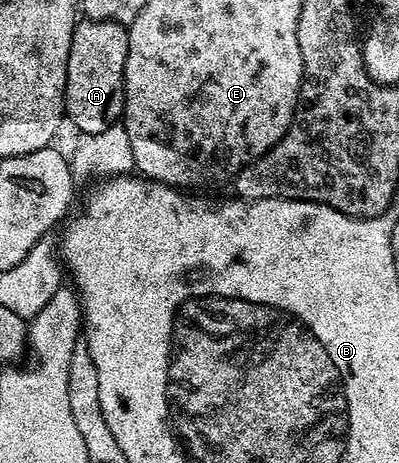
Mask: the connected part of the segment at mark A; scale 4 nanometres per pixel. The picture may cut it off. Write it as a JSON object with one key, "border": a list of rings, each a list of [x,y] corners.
{"border":[[[82,18],[71,37],[71,53],[67,57],[67,85],[65,86],[65,115],[83,134],[103,132],[118,122],[125,113],[125,66],[129,33],[124,23]]]}

